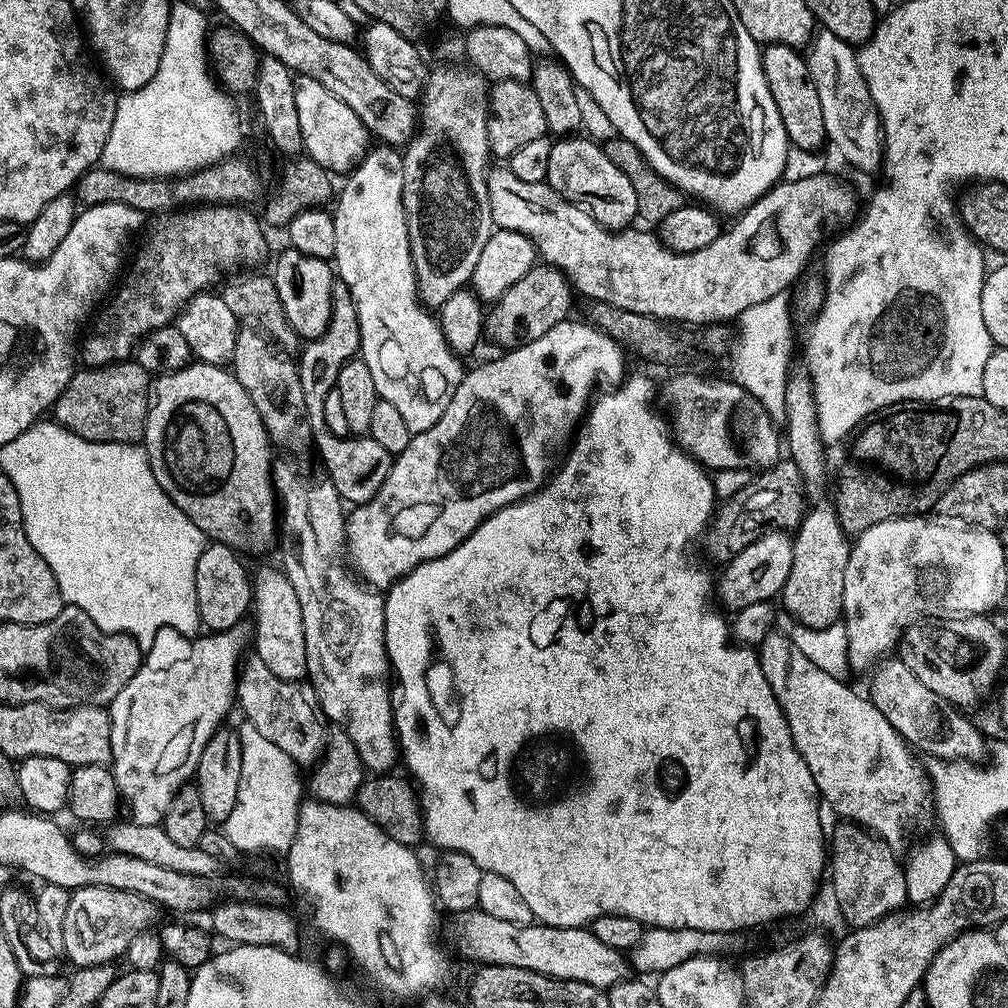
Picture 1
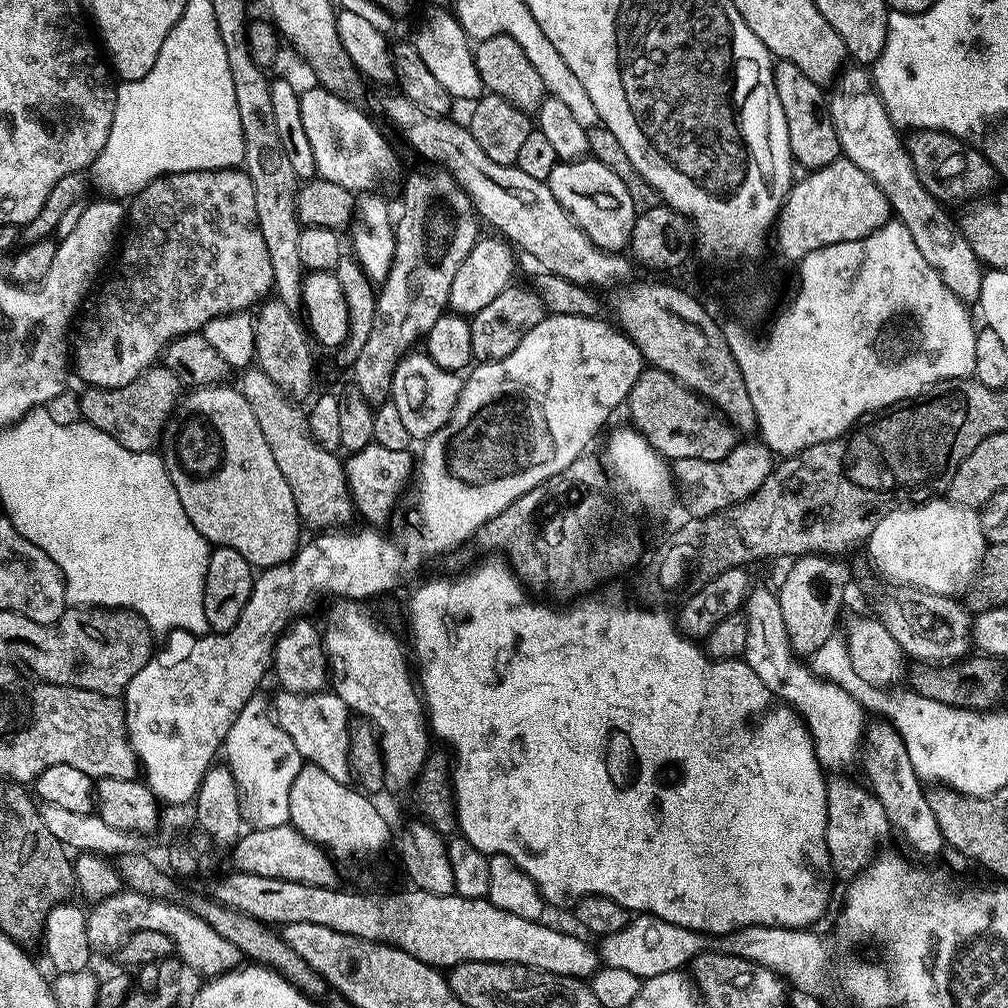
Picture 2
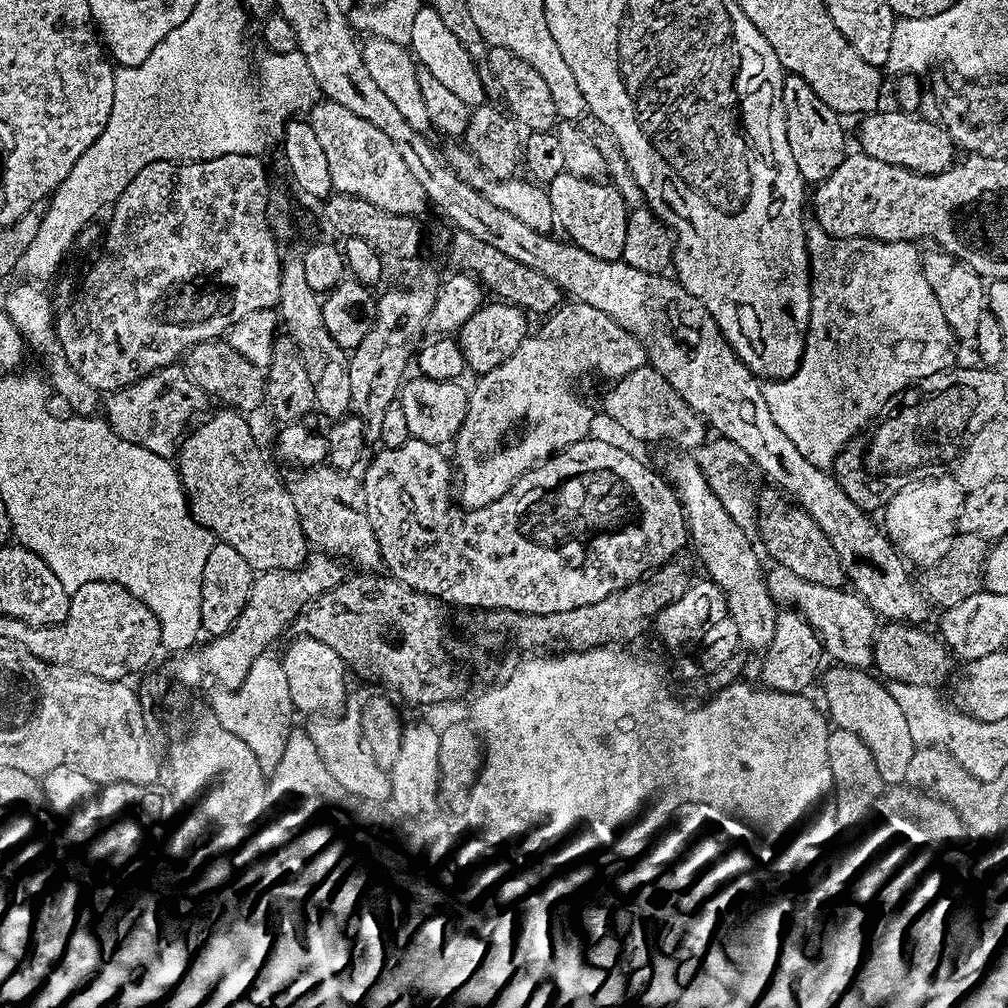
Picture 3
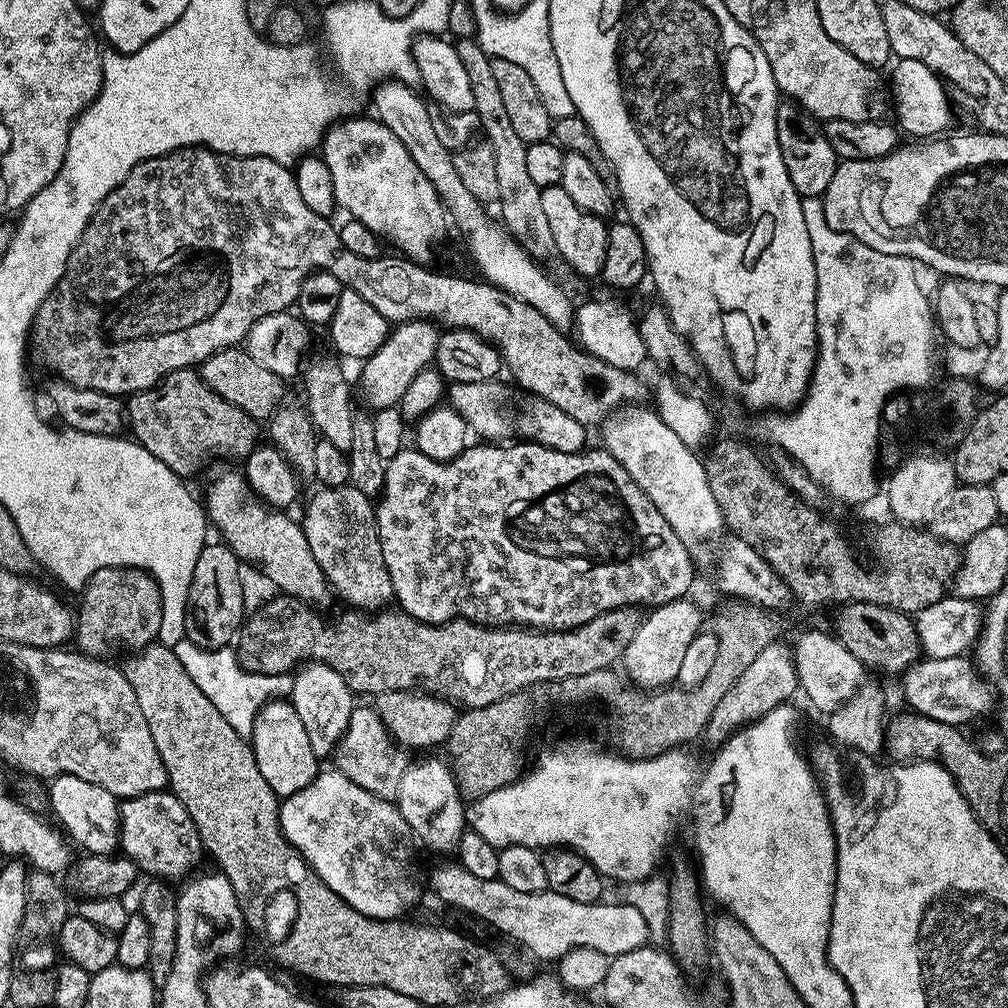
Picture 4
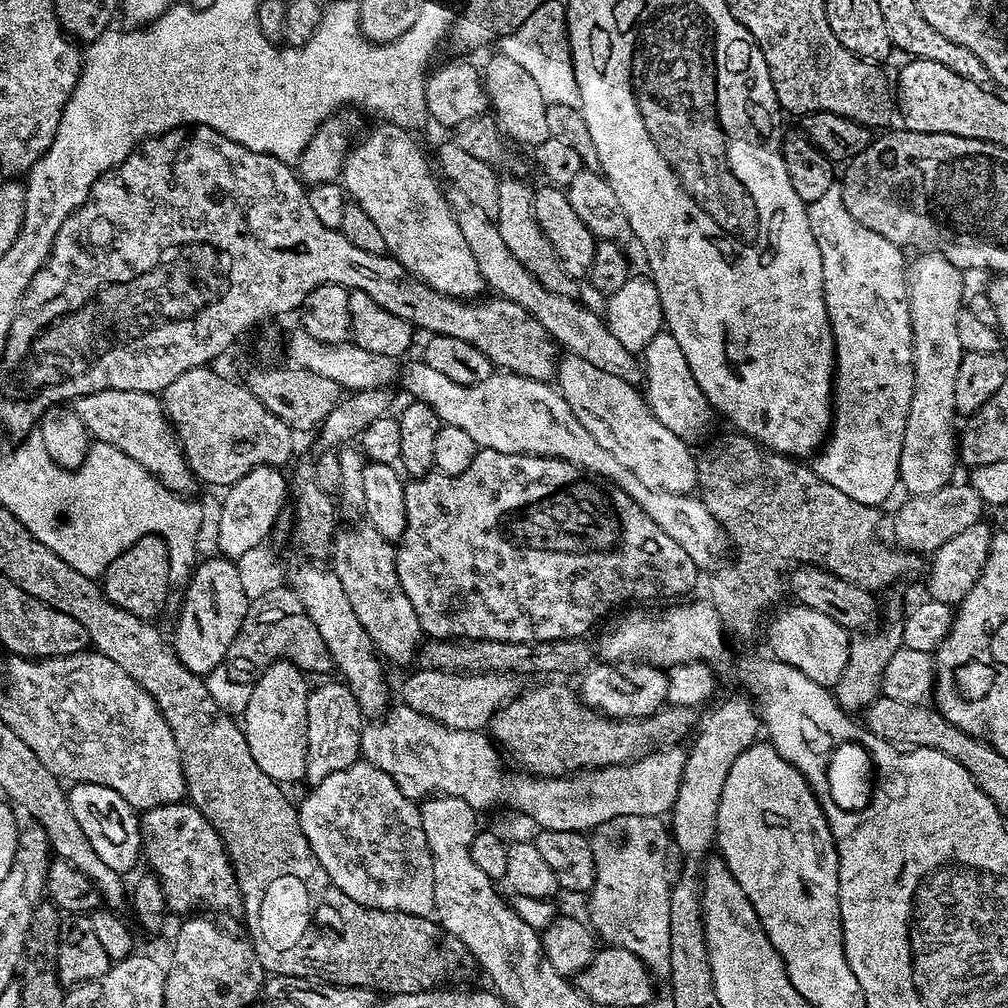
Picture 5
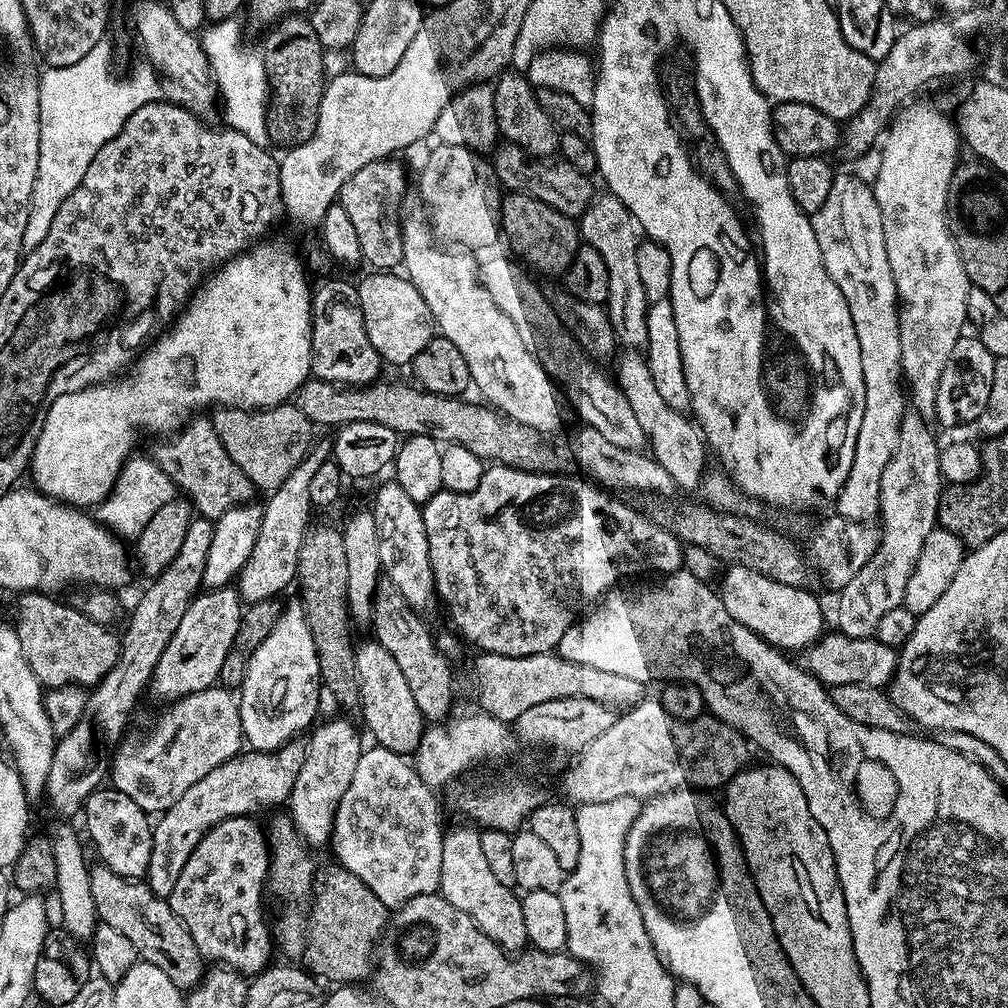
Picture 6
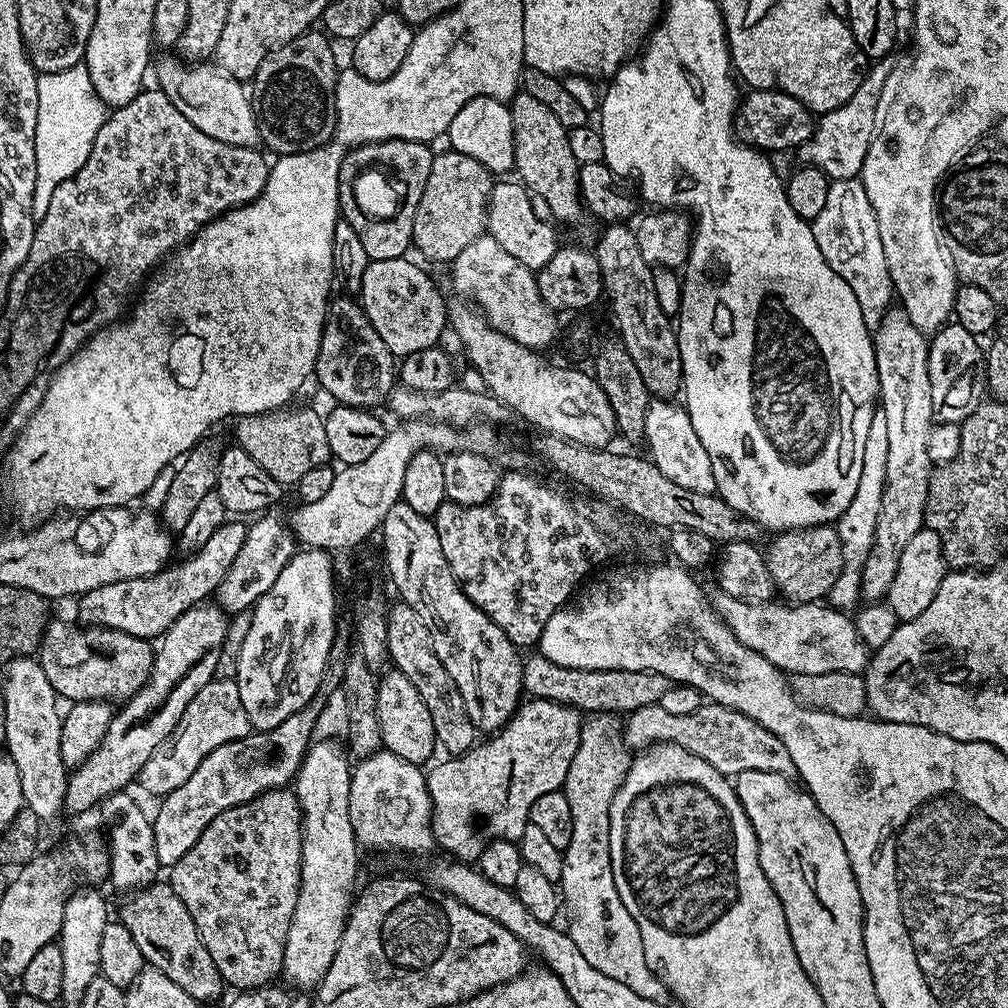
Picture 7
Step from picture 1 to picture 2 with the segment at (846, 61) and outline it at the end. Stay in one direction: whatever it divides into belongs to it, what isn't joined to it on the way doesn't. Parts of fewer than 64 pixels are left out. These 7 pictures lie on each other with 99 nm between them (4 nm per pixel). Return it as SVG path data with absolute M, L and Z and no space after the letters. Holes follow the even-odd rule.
M860 66L845 67L832 90L828 109L843 157L873 178L899 223L905 224L910 236L914 238L922 258L931 268L940 272L946 286L965 303L975 303L980 296L984 273L982 265L957 221L943 209L945 207L941 201L930 195L918 178L911 153L903 144L899 129L889 118L888 111L877 95L869 71Z

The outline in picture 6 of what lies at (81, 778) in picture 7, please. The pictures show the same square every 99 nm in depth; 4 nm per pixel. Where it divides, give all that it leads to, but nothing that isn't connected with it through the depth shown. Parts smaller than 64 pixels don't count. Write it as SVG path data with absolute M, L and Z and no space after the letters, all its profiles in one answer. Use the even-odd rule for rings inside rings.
M225 586L201 591L186 610L186 614L182 614L182 623L179 624L178 630L174 630L174 638L170 638L170 646L162 650L162 658L158 658L158 666L152 675L150 692L168 700L164 702L175 702L182 696L198 694L198 690L213 687L220 679L222 662L226 662L226 654L230 654L232 643L238 634L241 615L242 601L235 587Z

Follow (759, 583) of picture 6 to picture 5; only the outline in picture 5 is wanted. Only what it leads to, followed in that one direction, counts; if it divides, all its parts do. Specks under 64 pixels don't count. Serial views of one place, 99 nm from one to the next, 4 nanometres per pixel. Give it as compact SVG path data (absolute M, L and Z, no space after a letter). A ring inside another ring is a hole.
M797 603L795 607L782 609L769 622L768 644L772 647L771 655L802 670L806 678L831 689L846 670L851 640L849 629L838 626L834 618L826 618L826 614L818 614L818 610L808 608L802 603Z

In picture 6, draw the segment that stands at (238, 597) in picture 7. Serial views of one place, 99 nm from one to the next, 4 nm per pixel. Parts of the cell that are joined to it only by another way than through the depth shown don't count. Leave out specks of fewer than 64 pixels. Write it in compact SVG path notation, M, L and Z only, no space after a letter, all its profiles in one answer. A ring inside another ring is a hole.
M317 439L308 452L294 466L294 474L282 482L267 497L268 504L263 505L262 526L258 526L258 538L254 541L254 550L250 558L246 558L246 566L242 566L238 577L238 591L241 601L256 604L259 600L271 600L279 597L280 591L288 583L297 579L299 566L299 550L302 548L305 533L310 528L308 515L314 512L310 502L310 478L317 473L318 468L330 460L332 440Z

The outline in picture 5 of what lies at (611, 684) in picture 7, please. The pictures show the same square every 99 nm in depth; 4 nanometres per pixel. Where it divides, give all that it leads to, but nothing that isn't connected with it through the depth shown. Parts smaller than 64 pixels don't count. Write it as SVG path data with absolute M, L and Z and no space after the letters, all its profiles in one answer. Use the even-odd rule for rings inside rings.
M421 667L419 671L405 678L403 703L424 716L460 730L483 729L486 718L495 716L518 692L512 681L515 679L507 672L446 672L442 668L426 667ZM484 700L488 700L488 704L484 704Z

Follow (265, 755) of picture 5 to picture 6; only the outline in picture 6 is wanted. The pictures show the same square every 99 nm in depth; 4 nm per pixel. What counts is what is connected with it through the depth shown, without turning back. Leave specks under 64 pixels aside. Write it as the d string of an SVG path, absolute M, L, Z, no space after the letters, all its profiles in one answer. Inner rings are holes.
M285 603L274 630L249 656L244 681L238 689L240 730L247 747L257 752L274 752L299 737L303 728L311 729L312 719L320 708L320 692L314 634L310 634L304 605Z

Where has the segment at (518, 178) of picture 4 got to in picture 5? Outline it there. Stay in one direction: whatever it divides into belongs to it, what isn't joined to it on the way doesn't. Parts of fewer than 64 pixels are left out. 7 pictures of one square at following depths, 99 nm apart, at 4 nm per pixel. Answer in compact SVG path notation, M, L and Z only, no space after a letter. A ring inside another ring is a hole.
M500 180L498 186L497 214L494 223L498 234L502 234L502 242L506 242L506 247L510 249L510 254L530 270L530 274L550 294L558 294L562 298L570 298L579 301L581 281L574 279L570 274L566 274L566 269L562 267L562 262L550 246L550 238L542 234L542 228L538 226L538 218L534 218L534 198L536 197L533 185L528 185L524 180Z

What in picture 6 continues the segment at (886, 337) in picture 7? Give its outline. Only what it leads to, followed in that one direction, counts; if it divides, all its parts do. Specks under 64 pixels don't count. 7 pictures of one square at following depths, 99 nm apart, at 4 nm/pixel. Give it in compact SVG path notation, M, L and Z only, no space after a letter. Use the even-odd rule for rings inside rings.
M915 410L905 411L898 430L898 446L882 470L880 483L880 544L876 553L844 588L839 589L835 627L849 638L875 635L883 616L903 605L906 582L918 562L926 538L937 527L942 495L939 470L941 449L932 441L929 421Z

